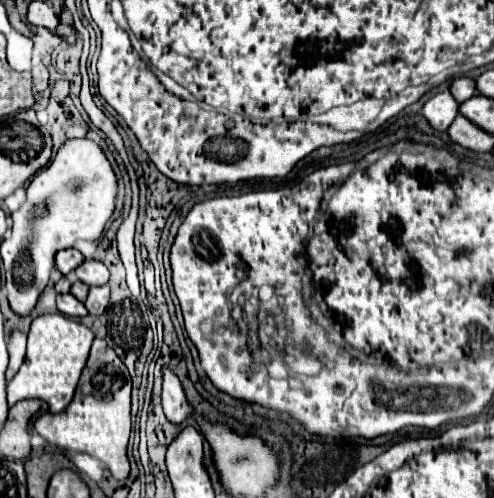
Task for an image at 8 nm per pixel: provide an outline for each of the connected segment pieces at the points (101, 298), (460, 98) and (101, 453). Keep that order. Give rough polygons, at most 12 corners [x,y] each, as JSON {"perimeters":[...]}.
{"perimeters":[[[92,287],[84,301],[90,315],[102,315],[110,287]],[[458,77],[450,91],[458,103],[476,95],[476,79]],[[94,339],[72,403],[34,431],[130,475],[130,373]]]}

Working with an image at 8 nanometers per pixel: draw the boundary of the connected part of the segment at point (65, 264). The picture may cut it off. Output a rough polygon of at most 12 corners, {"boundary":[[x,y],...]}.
{"boundary":[[76,249],[56,253],[56,269],[68,275],[82,263]]}

